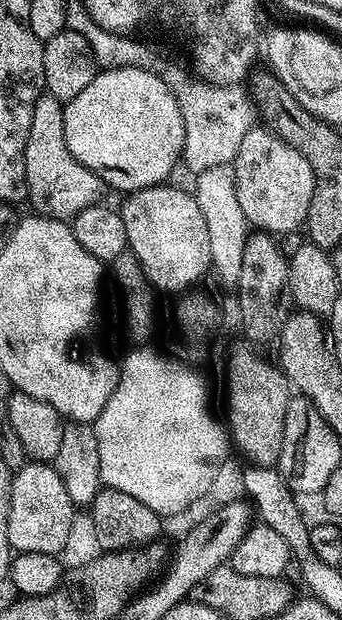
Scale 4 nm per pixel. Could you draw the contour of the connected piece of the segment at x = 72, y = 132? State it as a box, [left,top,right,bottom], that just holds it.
[64,68,184,193]

